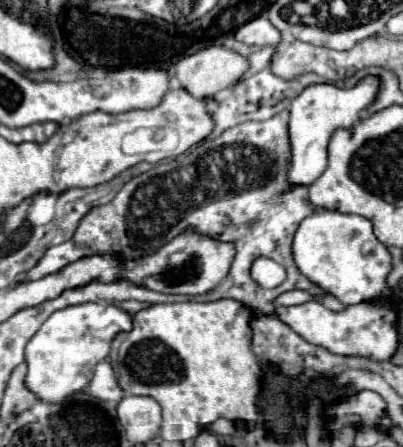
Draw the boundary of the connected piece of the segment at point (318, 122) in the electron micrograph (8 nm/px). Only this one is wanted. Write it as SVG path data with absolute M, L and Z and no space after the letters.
M379 75L363 77L355 87L343 89L333 83L315 83L305 87L291 103L289 139L291 139L291 167L289 181L299 185L311 185L327 167L329 139L337 129L353 129L361 121L361 113L375 101L381 89Z

